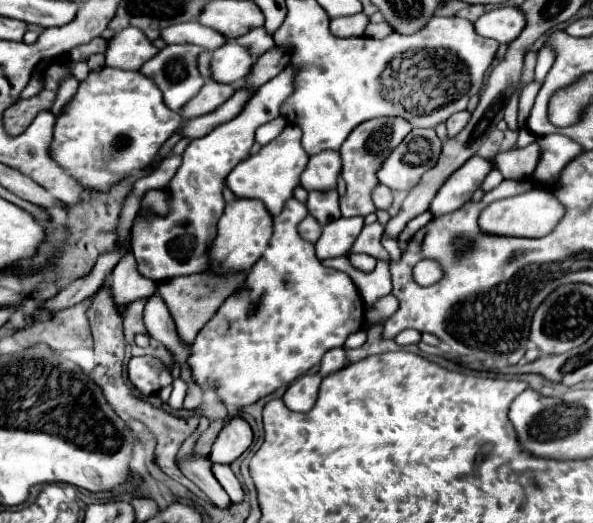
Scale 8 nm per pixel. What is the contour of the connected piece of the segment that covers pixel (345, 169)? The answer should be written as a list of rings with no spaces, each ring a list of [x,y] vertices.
[[[378,117],[378,119],[370,119],[360,123],[350,135],[348,139],[342,143],[340,147],[340,155],[342,155],[342,179],[346,181],[346,195],[340,199],[340,209],[342,209],[342,217],[352,217],[352,215],[368,215],[372,211],[376,211],[374,203],[372,203],[372,191],[378,185],[376,179],[376,171],[382,167],[384,159],[388,159],[390,151],[398,147],[398,143],[412,131],[410,123],[406,119],[400,117]]]

